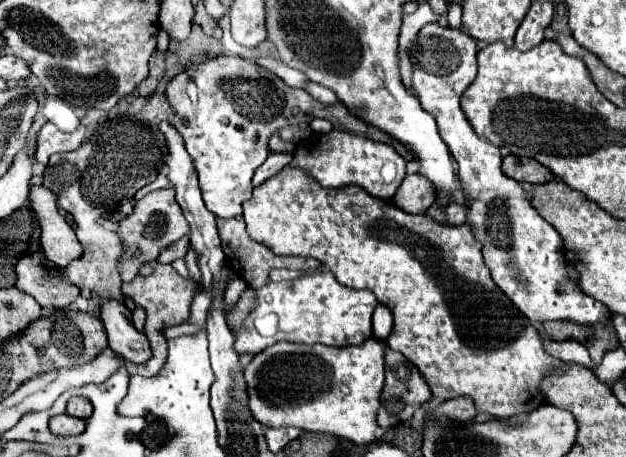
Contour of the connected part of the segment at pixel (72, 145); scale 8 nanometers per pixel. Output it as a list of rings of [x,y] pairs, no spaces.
[[[46,123],[38,133],[38,149],[36,149],[36,161],[48,163],[48,157],[58,151],[76,151],[84,141],[84,129],[80,127],[74,133],[62,133],[56,129],[56,125]]]

